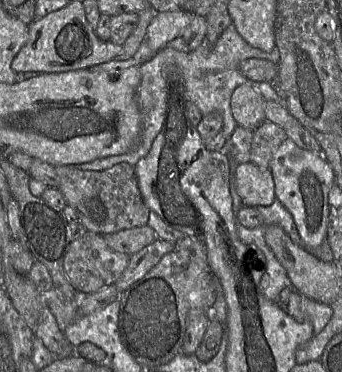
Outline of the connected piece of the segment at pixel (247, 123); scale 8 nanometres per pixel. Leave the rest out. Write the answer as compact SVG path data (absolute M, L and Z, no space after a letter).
M250 84L238 86L231 96L231 112L236 123L247 129L257 128L265 120L266 100Z

